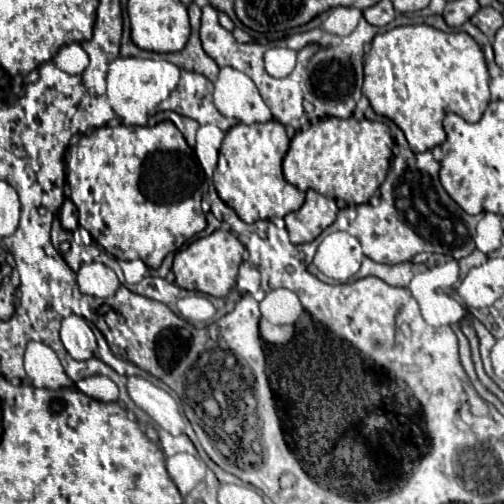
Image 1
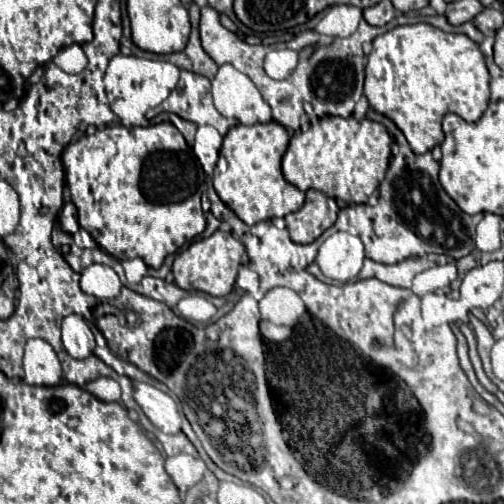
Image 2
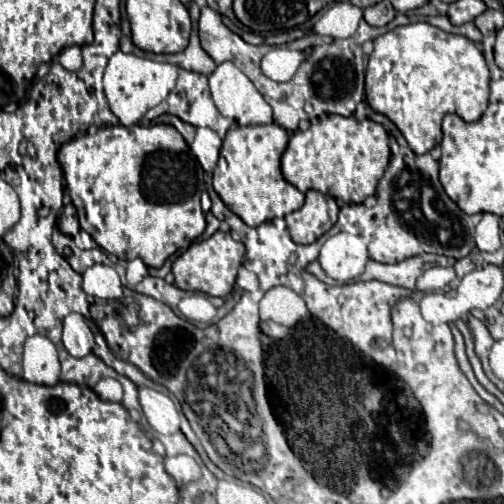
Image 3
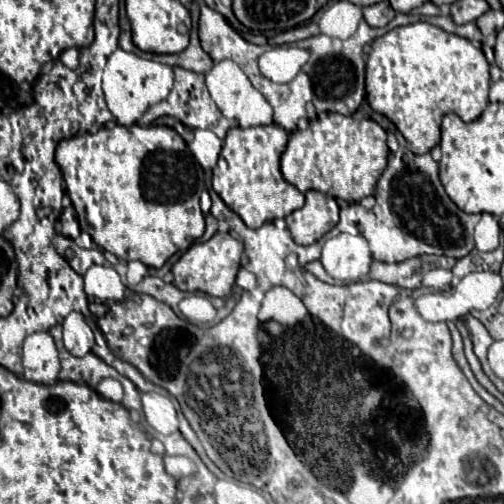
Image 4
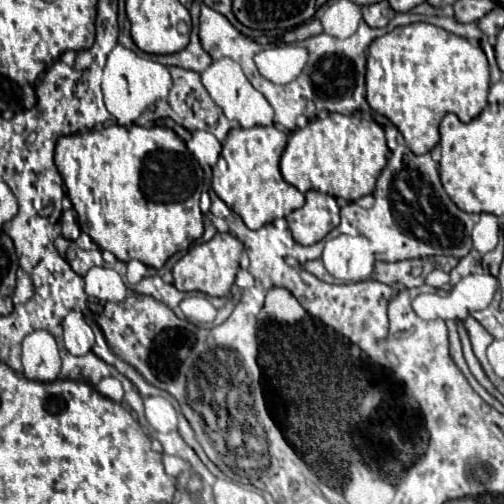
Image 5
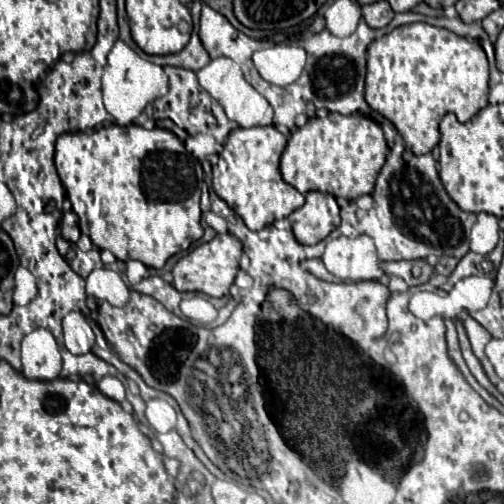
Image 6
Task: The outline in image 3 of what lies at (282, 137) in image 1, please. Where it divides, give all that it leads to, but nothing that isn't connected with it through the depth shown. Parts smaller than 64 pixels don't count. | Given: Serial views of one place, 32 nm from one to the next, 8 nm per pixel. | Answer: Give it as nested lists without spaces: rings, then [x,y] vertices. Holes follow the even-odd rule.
[[[278,124],[246,126],[246,128],[232,126],[224,138],[220,154],[226,160],[226,172],[214,176],[214,190],[218,192],[222,202],[228,208],[232,208],[232,212],[238,214],[244,220],[244,224],[248,224],[252,228],[260,226],[262,222],[274,220],[274,218],[284,218],[304,204],[304,194],[290,182],[286,182],[280,172],[280,156],[286,150],[286,144],[288,144],[288,132],[284,128],[280,128]]]

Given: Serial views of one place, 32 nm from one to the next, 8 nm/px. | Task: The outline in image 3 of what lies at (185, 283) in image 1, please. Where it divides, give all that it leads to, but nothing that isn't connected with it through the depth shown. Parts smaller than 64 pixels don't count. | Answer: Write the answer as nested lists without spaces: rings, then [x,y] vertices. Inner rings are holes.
[[[216,232],[212,238],[194,242],[184,254],[178,256],[178,260],[172,266],[174,274],[174,284],[180,290],[190,290],[190,292],[206,292],[210,296],[228,296],[232,292],[238,268],[242,264],[242,254],[244,254],[244,244],[240,240],[234,240],[226,232]]]

